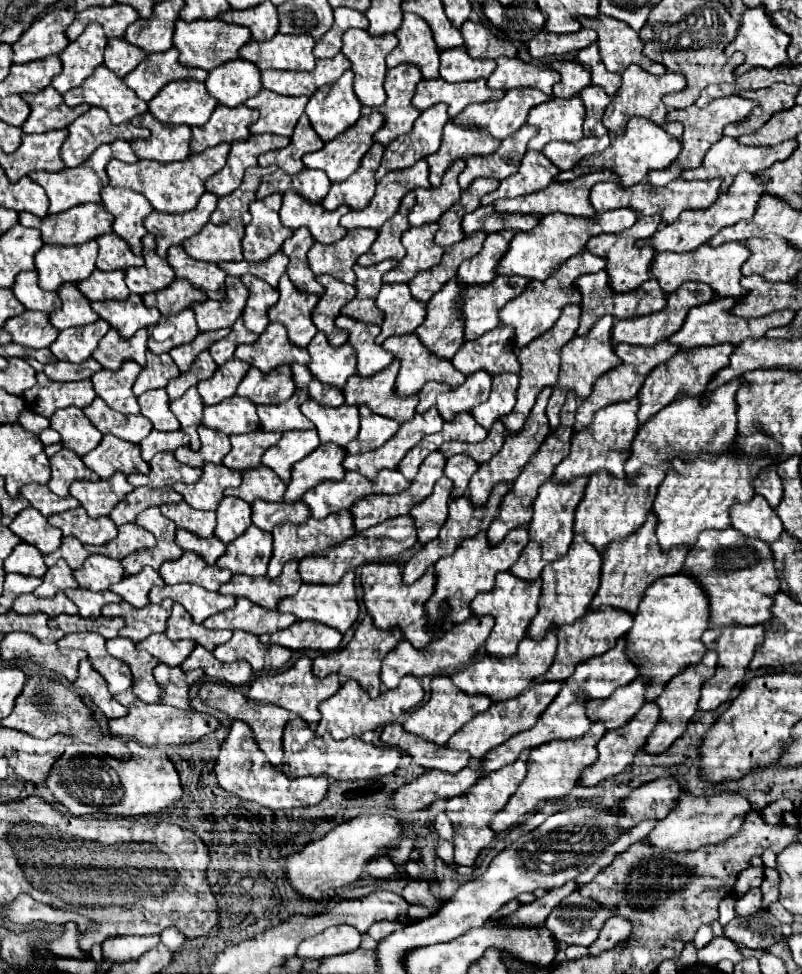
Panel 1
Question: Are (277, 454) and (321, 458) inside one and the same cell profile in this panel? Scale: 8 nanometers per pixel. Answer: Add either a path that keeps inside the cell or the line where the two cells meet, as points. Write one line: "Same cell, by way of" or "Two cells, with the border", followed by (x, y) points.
Two cells, with the border (287, 484), (290, 482), (291, 472), (295, 464), (305, 459), (312, 451), (315, 451), (321, 443)

